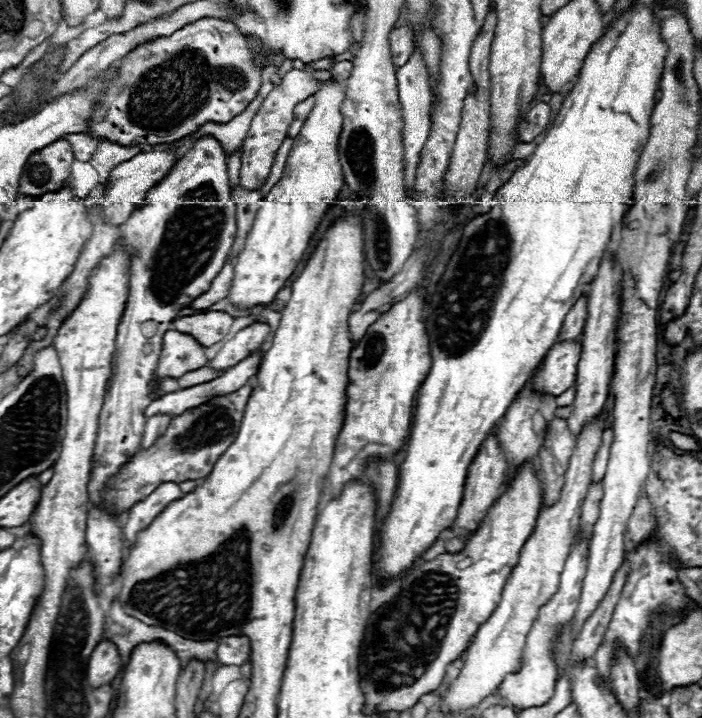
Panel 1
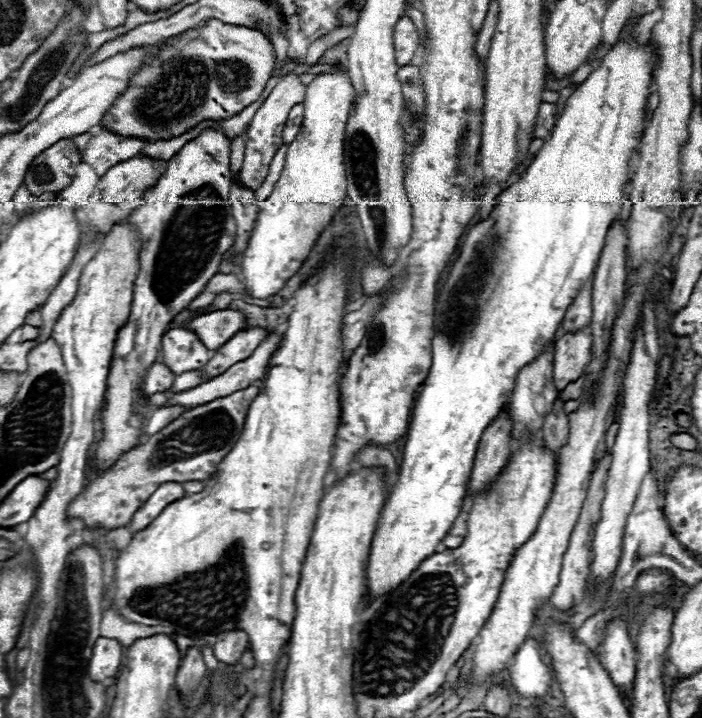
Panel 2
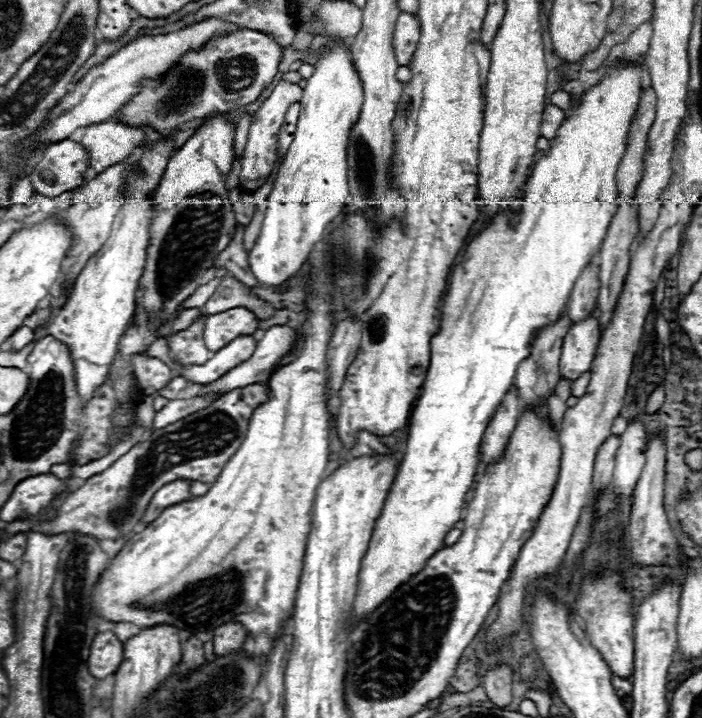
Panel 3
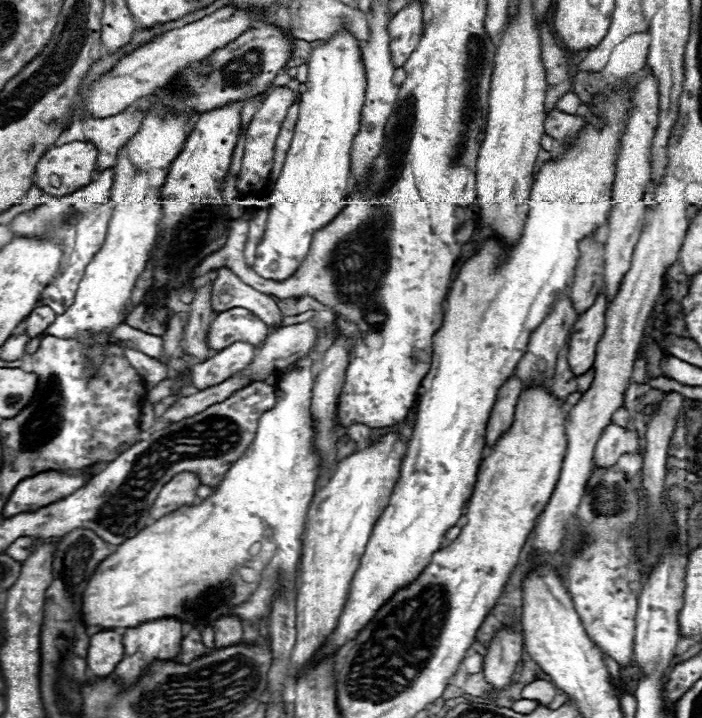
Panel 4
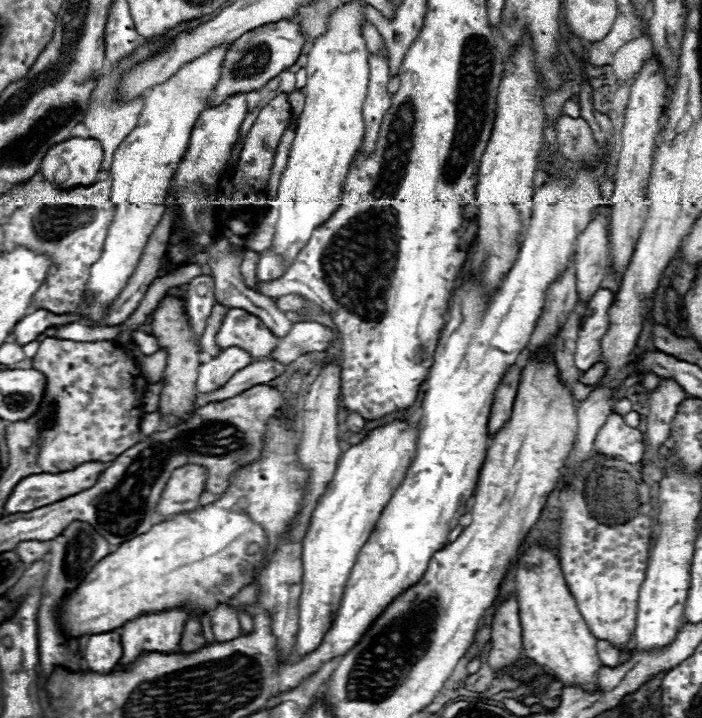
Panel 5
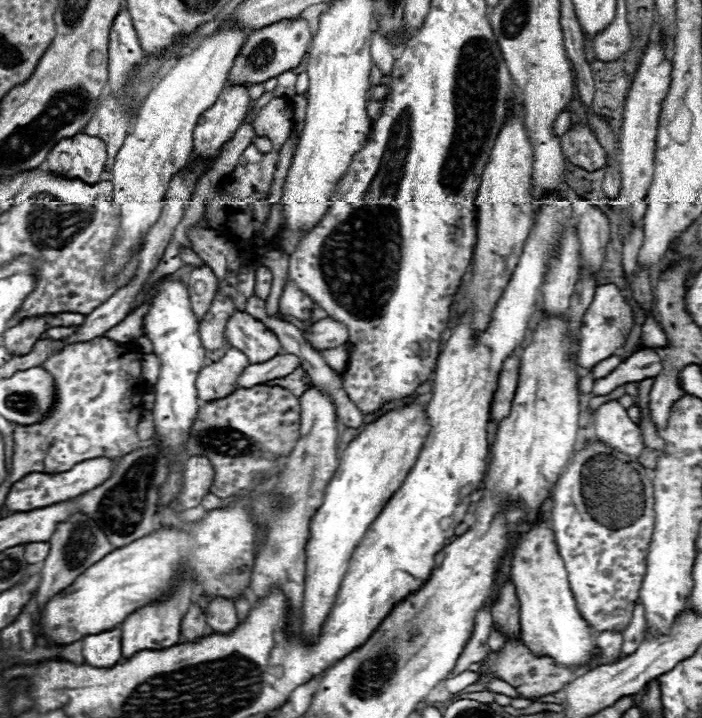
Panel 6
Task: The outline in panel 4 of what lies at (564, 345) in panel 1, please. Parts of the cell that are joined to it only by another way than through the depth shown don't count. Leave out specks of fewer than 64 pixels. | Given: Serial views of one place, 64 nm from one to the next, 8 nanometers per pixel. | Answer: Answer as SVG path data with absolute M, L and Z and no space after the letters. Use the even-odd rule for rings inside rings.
M600 294L596 302L576 320L570 340L568 364L576 376L588 372L596 358L598 340L604 334L604 314L606 314L606 294Z

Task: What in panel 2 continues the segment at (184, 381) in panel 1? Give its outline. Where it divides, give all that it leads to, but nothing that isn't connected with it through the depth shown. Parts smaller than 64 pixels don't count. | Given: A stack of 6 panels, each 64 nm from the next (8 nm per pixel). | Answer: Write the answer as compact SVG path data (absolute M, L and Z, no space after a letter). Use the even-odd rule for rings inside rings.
M192 370L184 372L183 374L176 376L172 388L168 391L170 393L177 393L180 391L193 388L207 380L208 378L204 376L201 370Z

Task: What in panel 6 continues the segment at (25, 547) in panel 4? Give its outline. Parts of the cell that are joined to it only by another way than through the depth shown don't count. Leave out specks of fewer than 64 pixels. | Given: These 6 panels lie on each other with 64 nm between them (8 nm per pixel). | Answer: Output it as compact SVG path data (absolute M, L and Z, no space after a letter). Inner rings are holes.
M30 542L26 544L26 562L28 564L40 564L48 556L50 542Z

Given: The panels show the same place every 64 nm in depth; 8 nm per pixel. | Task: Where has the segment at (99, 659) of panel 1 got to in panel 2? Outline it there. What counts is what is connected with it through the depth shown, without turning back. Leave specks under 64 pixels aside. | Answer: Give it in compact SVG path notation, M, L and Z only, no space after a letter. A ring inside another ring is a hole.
M98 638L92 648L92 658L88 662L88 676L94 682L104 682L114 676L122 662L122 646L114 638Z

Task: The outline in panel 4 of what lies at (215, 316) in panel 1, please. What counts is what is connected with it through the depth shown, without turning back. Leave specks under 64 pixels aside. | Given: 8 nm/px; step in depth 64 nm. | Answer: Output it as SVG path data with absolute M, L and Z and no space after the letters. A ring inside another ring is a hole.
M232 308L220 312L208 330L208 346L212 350L222 350L232 342L248 342L252 346L264 344L268 336L268 326L244 308Z

